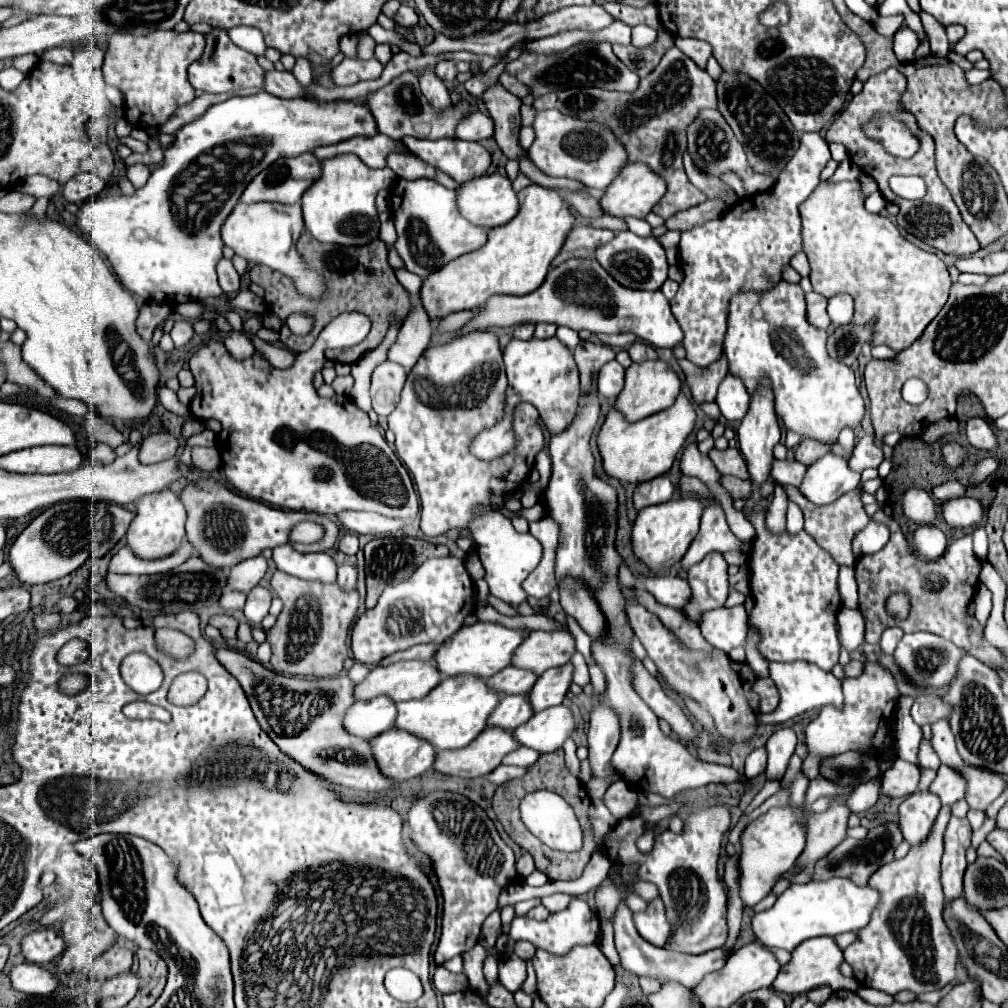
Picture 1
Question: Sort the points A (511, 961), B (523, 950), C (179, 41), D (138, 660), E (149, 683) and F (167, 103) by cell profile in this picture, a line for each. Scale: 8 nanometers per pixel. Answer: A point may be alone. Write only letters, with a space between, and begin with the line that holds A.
A
B
C F
D E

